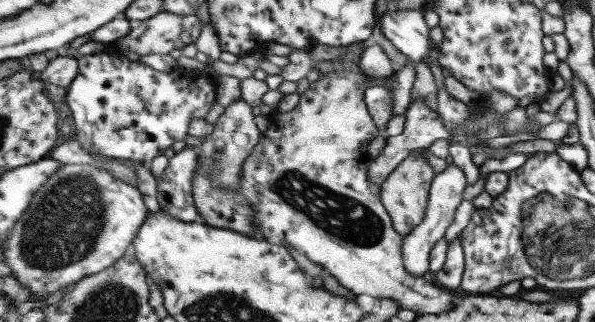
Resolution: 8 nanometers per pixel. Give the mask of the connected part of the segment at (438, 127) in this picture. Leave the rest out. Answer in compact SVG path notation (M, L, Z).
M422 98L414 100L406 113L406 125L404 132L397 137L388 137L387 146L381 151L381 154L375 159L371 159L370 178L373 183L377 183L379 187L383 186L385 179L393 173L393 171L413 152L421 149L427 149L433 141L439 139L449 139L450 133L445 130L443 124L438 120L436 112L432 112L428 108L428 103Z

